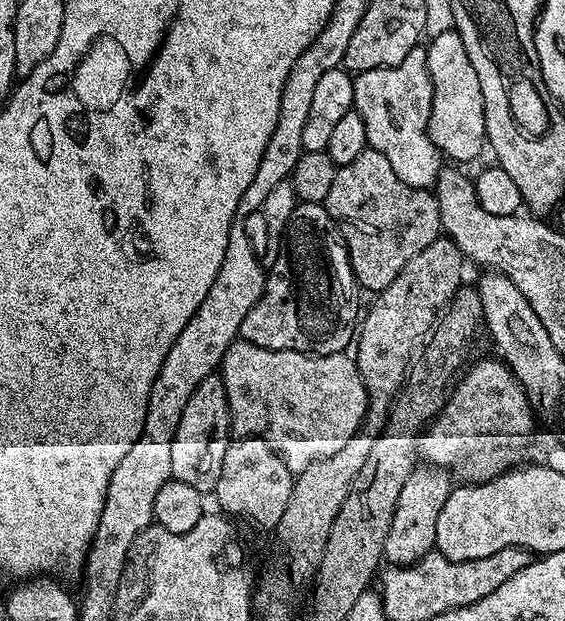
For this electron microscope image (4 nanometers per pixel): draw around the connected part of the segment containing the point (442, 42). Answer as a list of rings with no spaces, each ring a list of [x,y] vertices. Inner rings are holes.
[[[456,29],[432,37],[426,43],[426,48],[429,76],[433,80],[433,108],[427,135],[440,154],[455,161],[452,163],[471,162],[487,146],[485,104],[477,71],[473,69],[473,60],[469,60],[469,52],[465,52],[465,40],[461,40]]]

